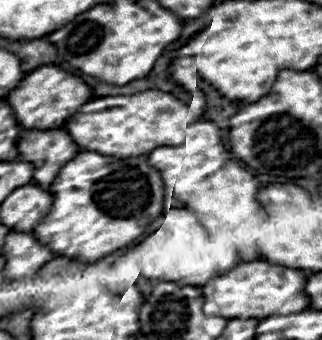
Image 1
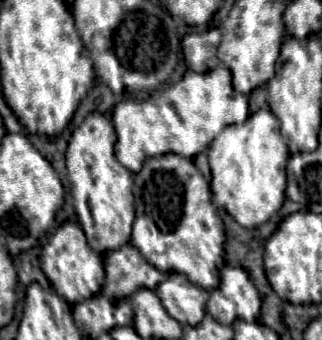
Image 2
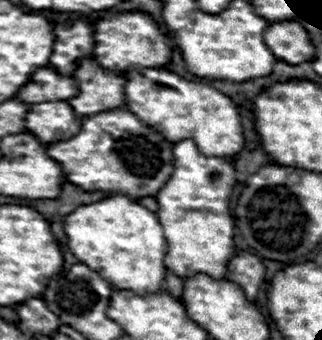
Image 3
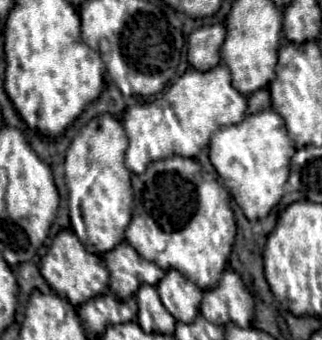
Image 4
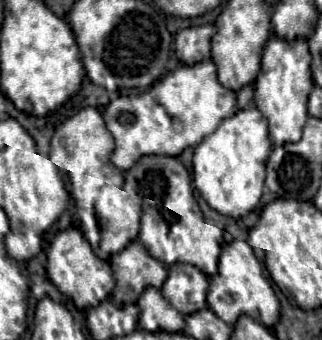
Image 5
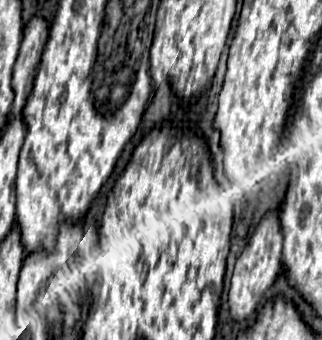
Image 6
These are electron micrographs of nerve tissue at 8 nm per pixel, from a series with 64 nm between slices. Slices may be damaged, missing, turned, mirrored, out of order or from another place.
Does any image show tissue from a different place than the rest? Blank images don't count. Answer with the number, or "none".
6

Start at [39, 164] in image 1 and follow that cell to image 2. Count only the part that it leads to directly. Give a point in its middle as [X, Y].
[128, 270]

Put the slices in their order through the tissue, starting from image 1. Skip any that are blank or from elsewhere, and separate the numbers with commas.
1, 4, 2, 3, 5

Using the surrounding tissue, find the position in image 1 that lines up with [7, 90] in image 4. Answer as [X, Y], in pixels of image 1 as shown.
[225, 4]

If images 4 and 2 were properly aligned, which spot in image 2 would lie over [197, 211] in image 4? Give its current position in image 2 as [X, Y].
[188, 212]

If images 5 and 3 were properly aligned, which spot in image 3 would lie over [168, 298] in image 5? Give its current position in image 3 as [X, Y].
[56, 103]

